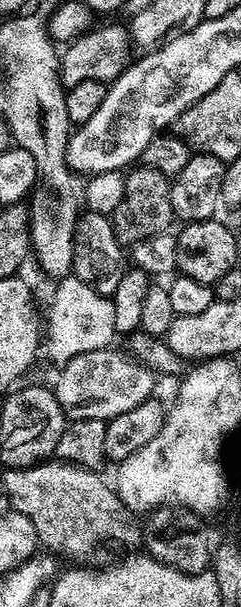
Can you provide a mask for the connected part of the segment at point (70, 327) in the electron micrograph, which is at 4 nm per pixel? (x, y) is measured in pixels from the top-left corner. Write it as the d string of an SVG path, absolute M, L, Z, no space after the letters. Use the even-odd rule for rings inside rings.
M63 280L55 292L55 309L49 314L49 356L57 366L67 364L78 354L108 347L116 337L113 304L110 297L97 294L76 280Z

